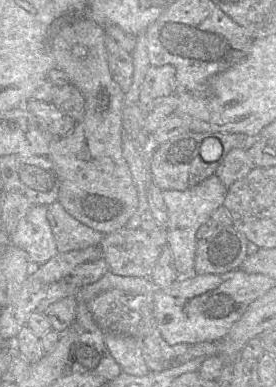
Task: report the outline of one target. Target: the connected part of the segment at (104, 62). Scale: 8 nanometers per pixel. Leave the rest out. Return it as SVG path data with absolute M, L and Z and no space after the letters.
M86 17L76 18L54 36L53 54L61 69L85 98L85 116L75 128L50 145L48 157L56 165L61 187L58 201L64 209L93 230L107 235L126 226L138 207L138 193L129 166L122 154L122 112L125 93L111 74L105 46L106 30Z

